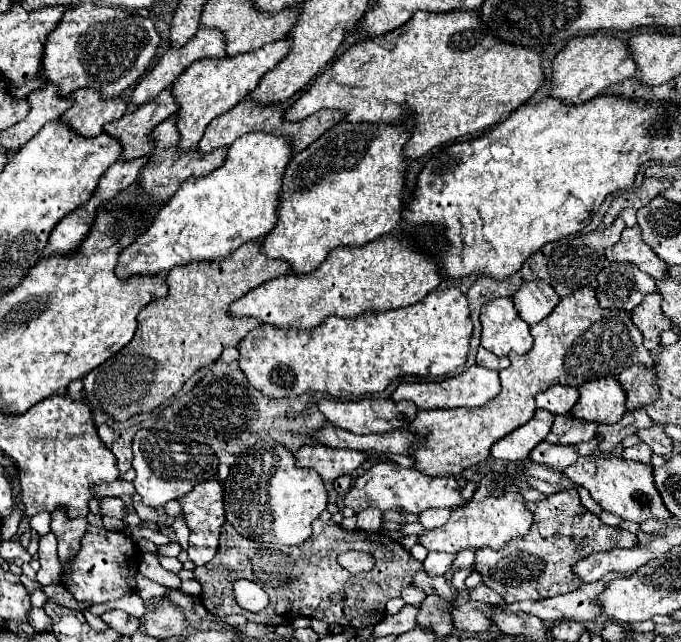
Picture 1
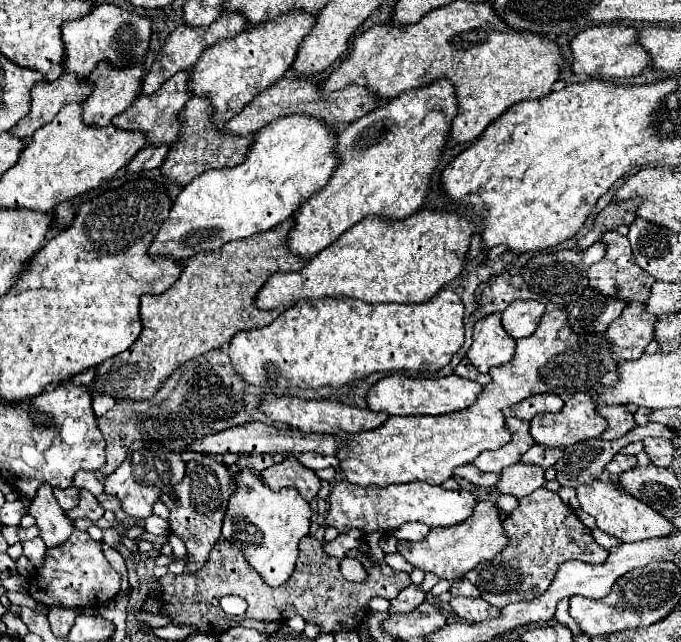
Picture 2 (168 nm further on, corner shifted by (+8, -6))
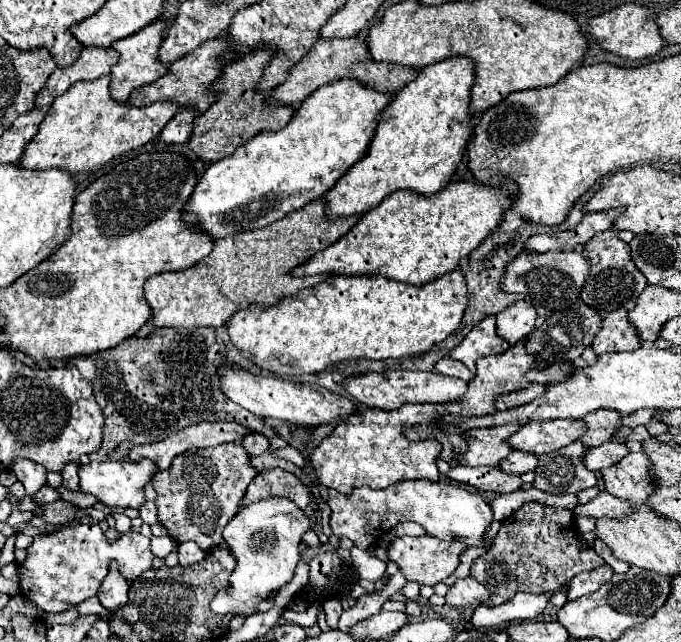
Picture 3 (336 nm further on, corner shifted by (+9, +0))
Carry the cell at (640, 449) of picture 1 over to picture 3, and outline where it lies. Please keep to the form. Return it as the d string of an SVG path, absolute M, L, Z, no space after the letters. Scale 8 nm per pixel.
M608 441L608 443L604 443L604 445L600 445L600 447L594 447L594 449L590 449L588 453L586 453L586 457L584 457L584 463L586 463L586 467L590 469L590 471L600 471L600 469L604 469L604 467L610 467L610 465L614 465L614 463L618 463L622 457L626 457L630 451L628 451L628 447L624 445L624 443L614 443L614 441Z

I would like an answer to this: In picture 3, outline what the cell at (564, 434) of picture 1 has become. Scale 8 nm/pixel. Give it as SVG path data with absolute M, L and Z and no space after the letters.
M510 453L506 459L500 461L500 469L508 471L508 473L526 473L526 471L534 471L538 465L538 457L532 457L532 453Z

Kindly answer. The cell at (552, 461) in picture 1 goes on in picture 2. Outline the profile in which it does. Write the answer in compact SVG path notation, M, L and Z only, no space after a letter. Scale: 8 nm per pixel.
M515 463L513 467L505 467L501 471L501 477L499 477L495 489L499 493L521 499L545 483L543 473L545 471L541 471L541 467L525 467L523 463Z

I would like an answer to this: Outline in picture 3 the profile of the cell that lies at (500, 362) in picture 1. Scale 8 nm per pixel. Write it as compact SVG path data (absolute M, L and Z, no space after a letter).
M442 357L438 363L436 363L436 371L438 373L444 373L444 375L454 375L454 377L460 377L464 381L470 381L474 377L474 373L462 363L462 361L456 361L452 357Z

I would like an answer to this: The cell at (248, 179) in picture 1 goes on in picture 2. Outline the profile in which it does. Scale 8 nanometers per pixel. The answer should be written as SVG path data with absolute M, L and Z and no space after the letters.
M287 115L281 119L271 121L267 127L259 129L255 133L255 143L251 151L247 153L245 163L233 167L233 169L213 169L205 171L205 175L199 175L193 179L175 199L169 219L163 223L161 233L151 243L151 257L171 257L177 261L185 261L199 251L207 249L219 249L229 241L245 239L263 231L269 231L271 227L283 223L289 219L311 195L321 191L325 183L329 183L333 171L337 169L339 159L333 155L337 145L337 131L329 127L325 121L313 115Z

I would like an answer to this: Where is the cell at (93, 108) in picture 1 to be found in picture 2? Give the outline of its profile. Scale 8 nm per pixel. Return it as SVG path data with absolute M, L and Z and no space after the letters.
M103 61L87 79L89 83L95 85L95 91L85 99L85 113L83 113L83 121L87 125L99 125L99 127L105 127L111 123L111 119L119 113L123 113L133 101L135 97L141 93L141 79L143 79L143 73L145 73L145 67L143 67L143 61L137 63L135 67L129 65L129 67L113 67L109 65L107 61Z

